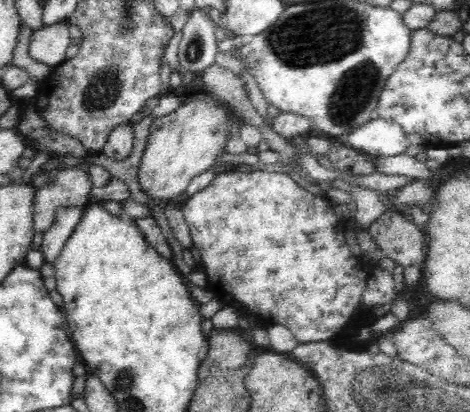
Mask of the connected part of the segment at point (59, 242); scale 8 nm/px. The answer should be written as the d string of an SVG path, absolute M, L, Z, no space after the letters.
M82 204L57 206L54 209L51 227L44 232L40 245L45 263L54 263L83 215L85 215L85 207Z

